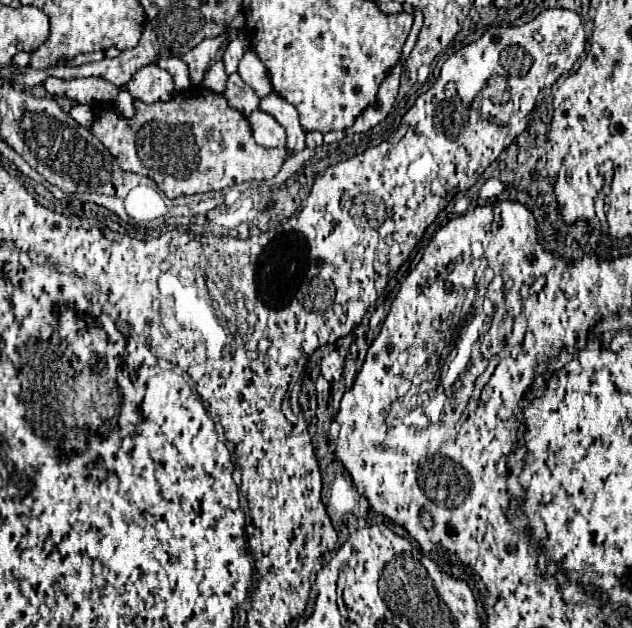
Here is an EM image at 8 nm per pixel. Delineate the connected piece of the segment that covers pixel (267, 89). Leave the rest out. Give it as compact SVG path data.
M248 48L248 52L242 56L240 64L238 64L238 74L242 76L242 80L260 96L268 96L272 92L272 82L268 76L268 70L264 68L264 64L260 62L260 58L256 56L256 52L252 52L252 48Z

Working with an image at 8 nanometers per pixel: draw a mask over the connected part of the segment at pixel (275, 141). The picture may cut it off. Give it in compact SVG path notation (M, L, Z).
M256 110L256 112L252 112L248 122L252 126L254 140L260 146L272 148L272 146L284 146L286 144L286 130L270 114Z

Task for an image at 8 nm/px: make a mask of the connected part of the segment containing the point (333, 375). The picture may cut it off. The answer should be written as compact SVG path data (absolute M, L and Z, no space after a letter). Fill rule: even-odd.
M334 350L334 352L330 352L328 356L322 358L320 368L322 368L322 376L324 376L328 382L336 382L336 380L340 380L340 376L342 376L344 358Z

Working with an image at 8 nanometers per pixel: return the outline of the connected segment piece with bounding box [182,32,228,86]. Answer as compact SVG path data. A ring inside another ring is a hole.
M224 32L224 34L220 34L220 36L212 38L212 40L202 40L196 48L192 48L190 52L186 52L182 56L182 60L190 68L190 82L192 82L192 86L200 86L202 84L204 74L206 74L208 66L212 64L212 58L214 58L216 50L222 46L222 42L224 42L226 36L228 34Z

